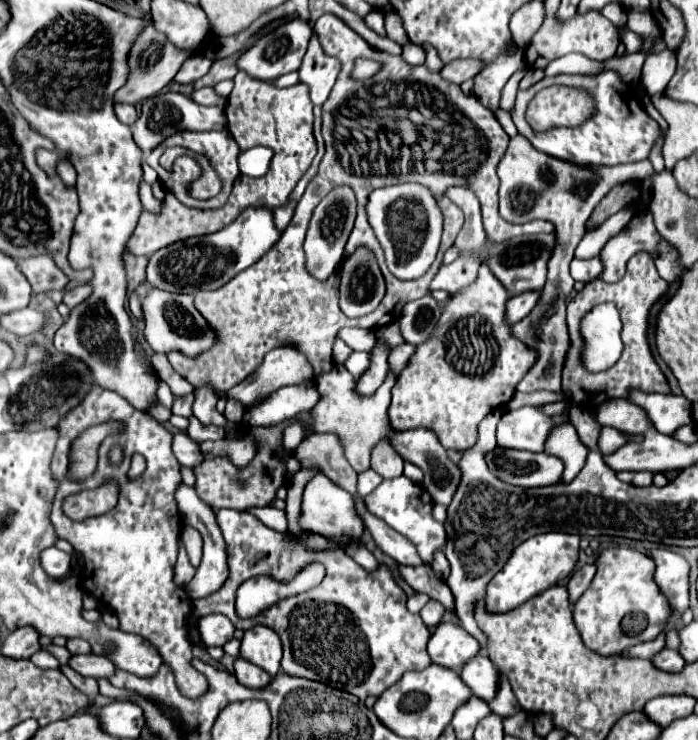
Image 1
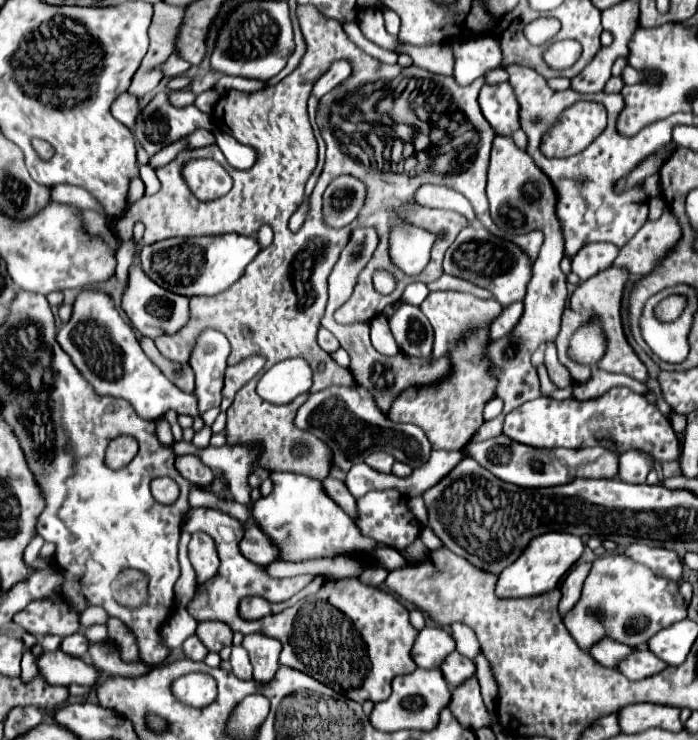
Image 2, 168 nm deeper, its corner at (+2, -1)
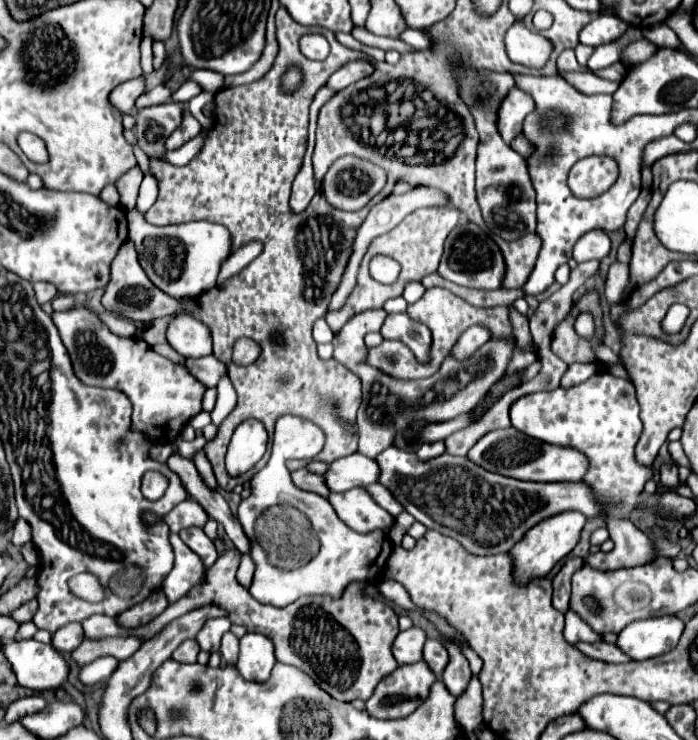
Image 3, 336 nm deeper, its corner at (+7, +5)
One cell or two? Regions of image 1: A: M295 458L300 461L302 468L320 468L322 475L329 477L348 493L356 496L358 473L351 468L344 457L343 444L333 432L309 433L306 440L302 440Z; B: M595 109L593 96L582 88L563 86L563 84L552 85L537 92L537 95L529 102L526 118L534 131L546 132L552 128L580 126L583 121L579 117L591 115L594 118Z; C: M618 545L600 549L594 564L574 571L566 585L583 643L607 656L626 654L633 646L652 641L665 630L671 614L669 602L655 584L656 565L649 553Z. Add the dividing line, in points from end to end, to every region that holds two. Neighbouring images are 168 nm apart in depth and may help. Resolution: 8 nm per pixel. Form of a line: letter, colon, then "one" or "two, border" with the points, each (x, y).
A: one
B: one
C: two, border (594, 564), (595, 572), (592, 579), (574, 604)

